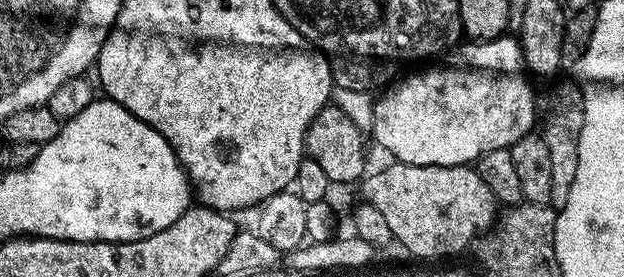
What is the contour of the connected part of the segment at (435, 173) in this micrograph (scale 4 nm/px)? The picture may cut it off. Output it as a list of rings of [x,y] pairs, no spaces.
[[[395,160],[389,166],[369,173],[360,184],[363,201],[372,204],[387,221],[394,240],[416,258],[444,258],[447,254],[460,254],[471,247],[477,237],[491,231],[498,217],[498,203],[486,188],[479,169],[467,166],[427,166],[406,164]]]

